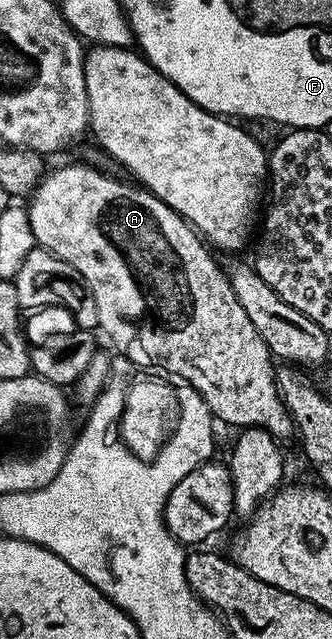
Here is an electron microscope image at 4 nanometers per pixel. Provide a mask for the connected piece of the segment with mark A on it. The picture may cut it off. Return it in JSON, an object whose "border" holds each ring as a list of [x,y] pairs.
{"border":[[[85,163],[66,165],[63,169],[56,170],[55,173],[47,172],[29,198],[30,203],[28,201],[32,234],[35,236],[37,244],[50,253],[54,253],[60,259],[64,259],[86,281],[86,286],[90,288],[91,295],[96,299],[98,329],[101,332],[106,332],[107,339],[133,364],[146,367],[154,363],[150,361],[158,360],[162,364],[159,366],[165,372],[183,377],[202,396],[204,403],[208,403],[211,414],[221,424],[223,421],[226,425],[267,429],[272,436],[279,439],[285,439],[289,433],[291,436],[295,432],[294,420],[290,417],[290,410],[282,402],[281,393],[278,392],[275,358],[272,356],[270,348],[264,343],[264,339],[260,339],[256,327],[252,327],[252,322],[248,320],[248,314],[244,312],[244,307],[240,307],[240,299],[236,299],[236,291],[232,291],[223,266],[214,262],[213,255],[215,256],[215,254],[208,248],[207,242],[199,236],[189,221],[183,219],[176,211],[172,211],[172,207],[164,204],[159,197],[154,197],[137,184],[125,185],[124,182],[109,177],[110,175],[109,172],[95,169],[93,165]]]}

